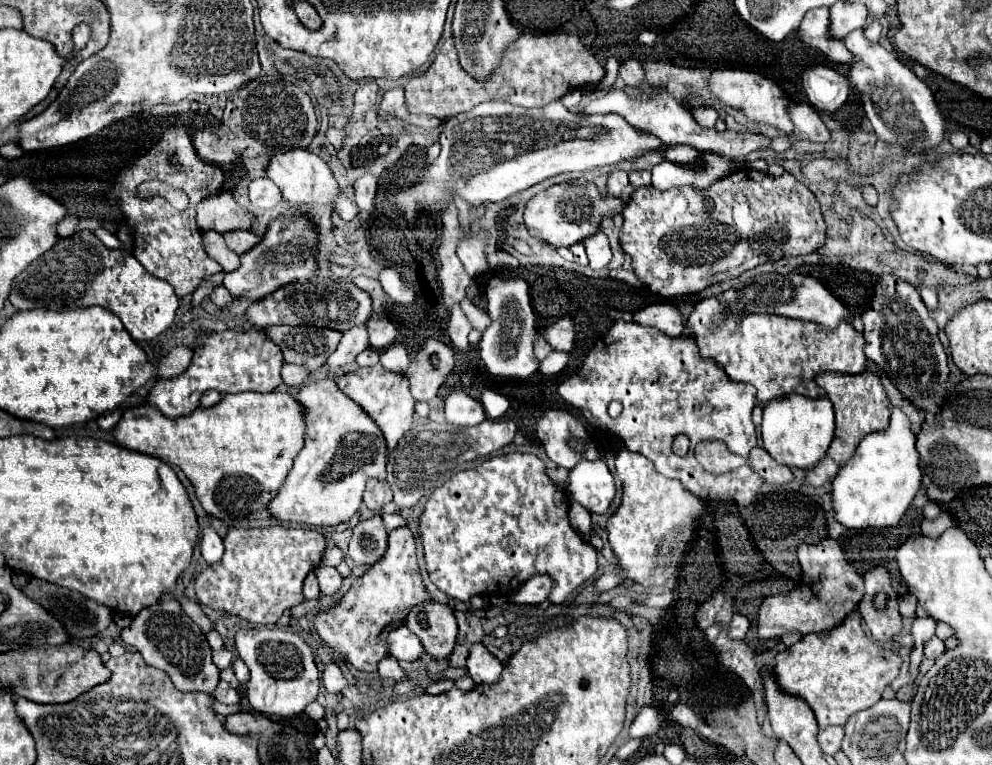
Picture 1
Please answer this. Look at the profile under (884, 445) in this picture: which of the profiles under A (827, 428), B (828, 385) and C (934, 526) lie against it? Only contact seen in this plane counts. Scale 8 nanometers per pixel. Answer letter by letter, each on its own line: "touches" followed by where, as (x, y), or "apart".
A: apart
B: touches (868, 434)
C: apart

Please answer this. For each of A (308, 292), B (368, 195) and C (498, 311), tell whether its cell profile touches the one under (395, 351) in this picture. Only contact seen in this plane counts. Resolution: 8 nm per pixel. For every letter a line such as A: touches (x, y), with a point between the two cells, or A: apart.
A: apart
B: apart
C: apart

